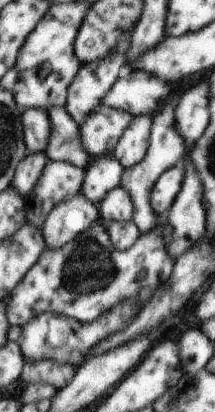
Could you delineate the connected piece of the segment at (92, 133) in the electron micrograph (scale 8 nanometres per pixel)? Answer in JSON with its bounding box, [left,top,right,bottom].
[79,104,134,159]

